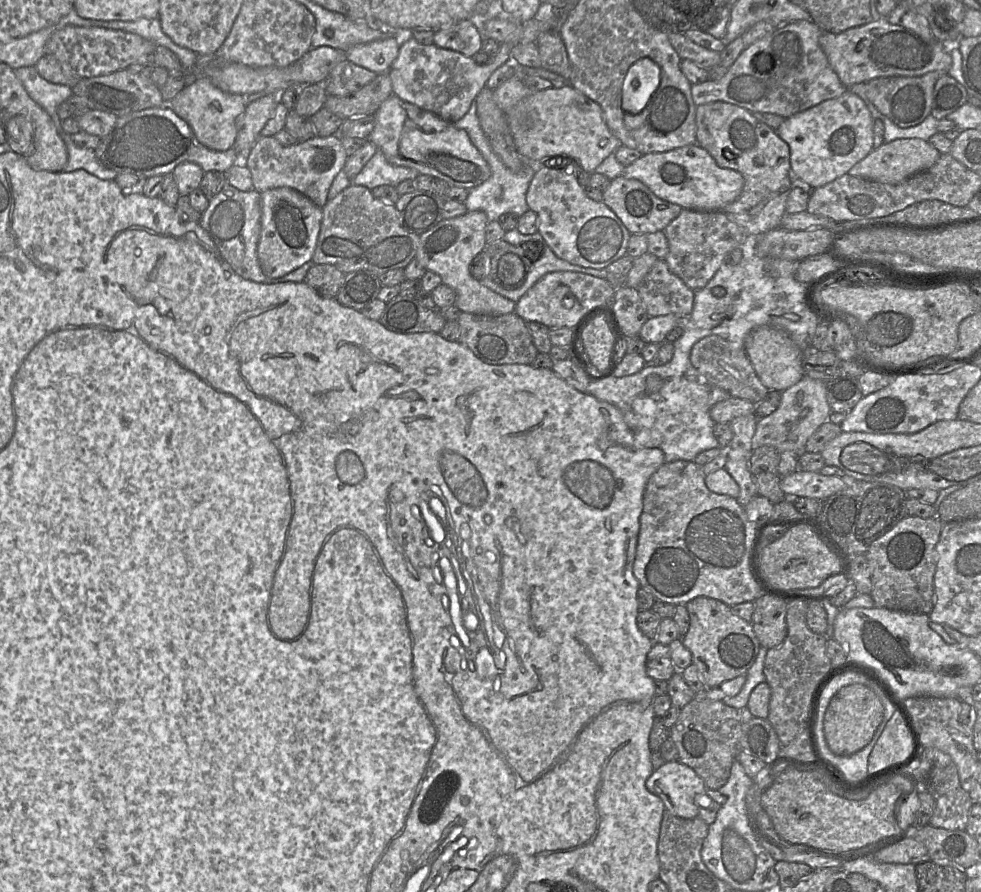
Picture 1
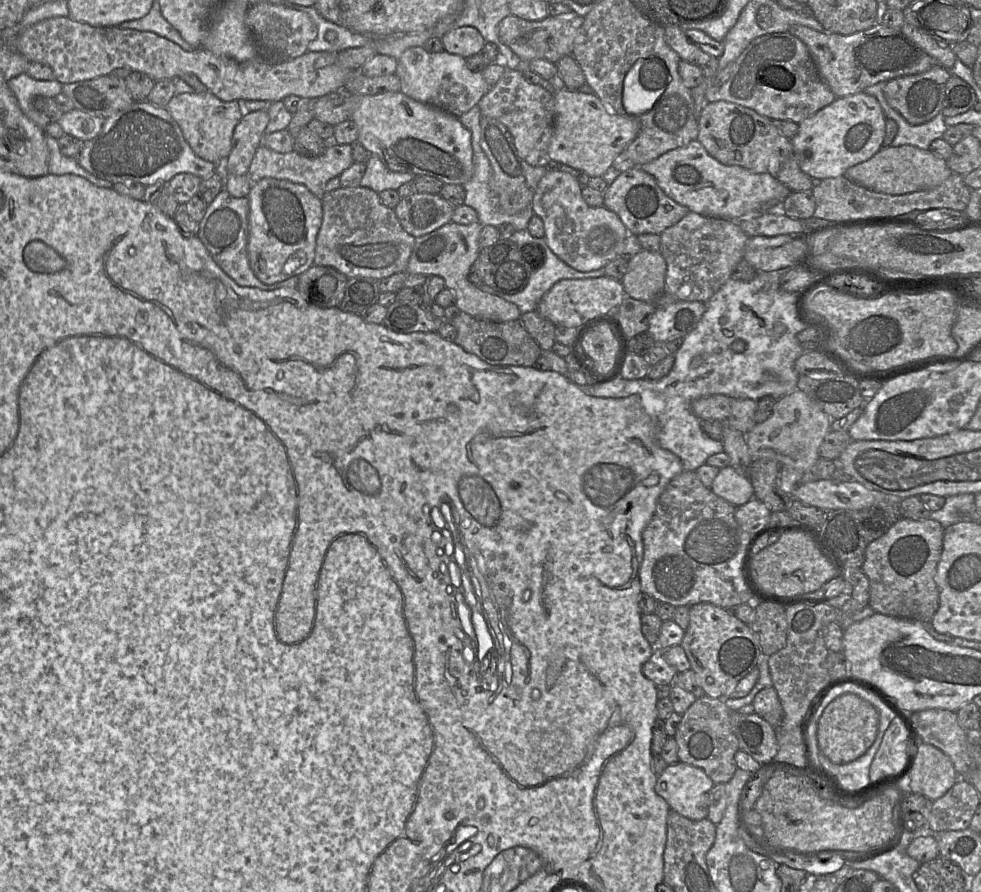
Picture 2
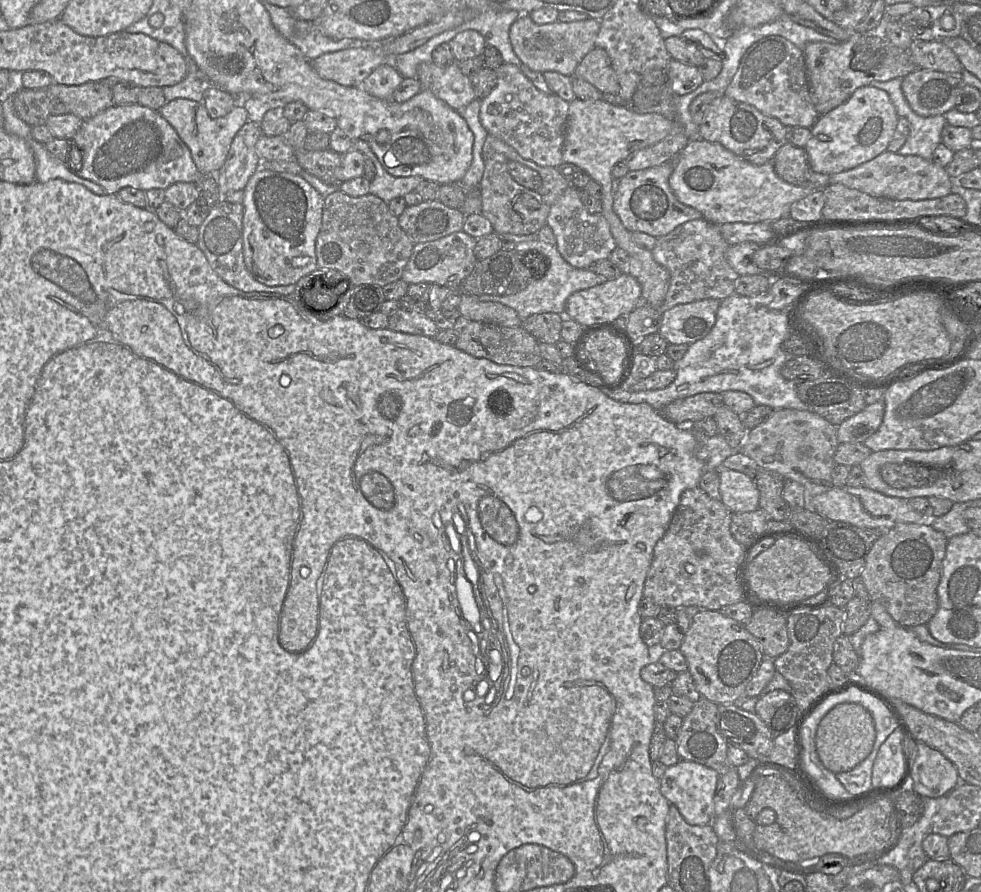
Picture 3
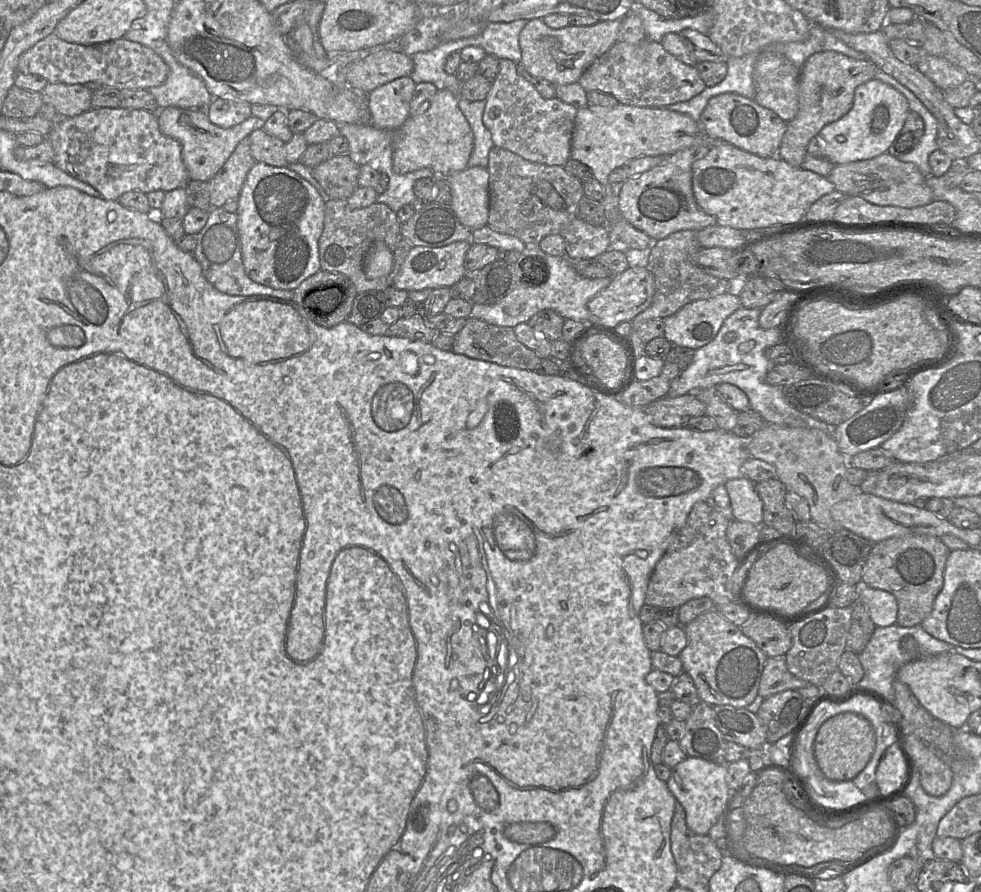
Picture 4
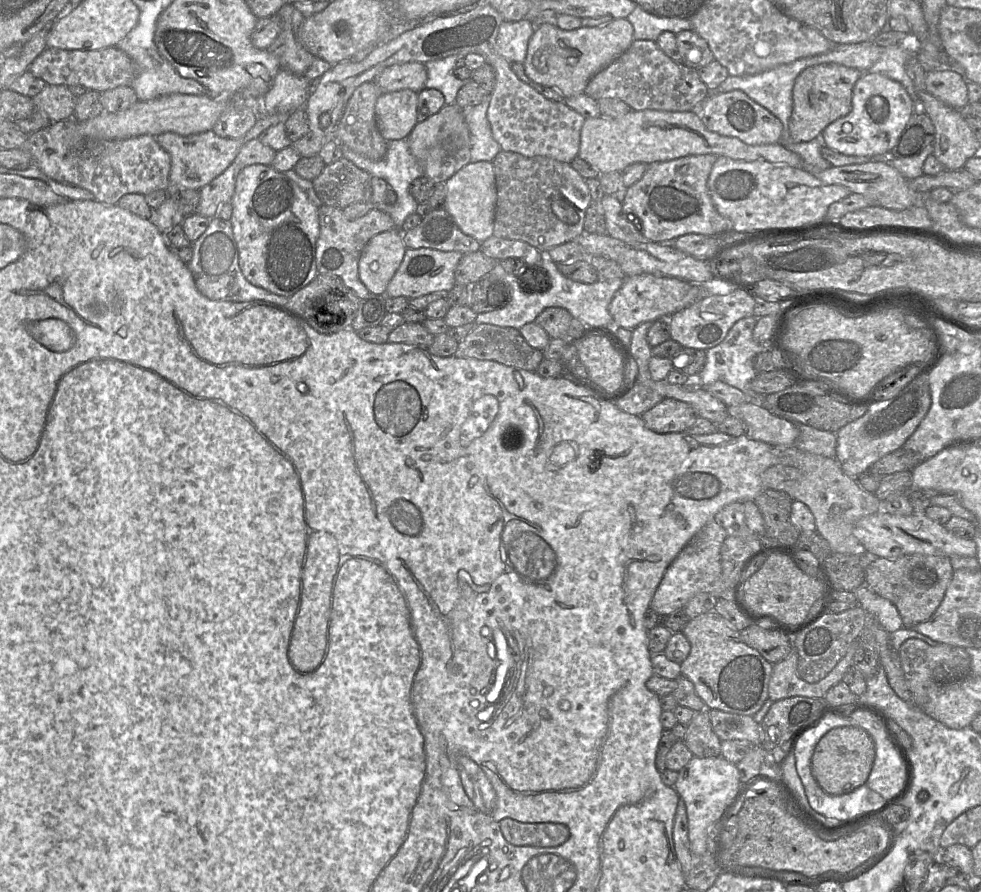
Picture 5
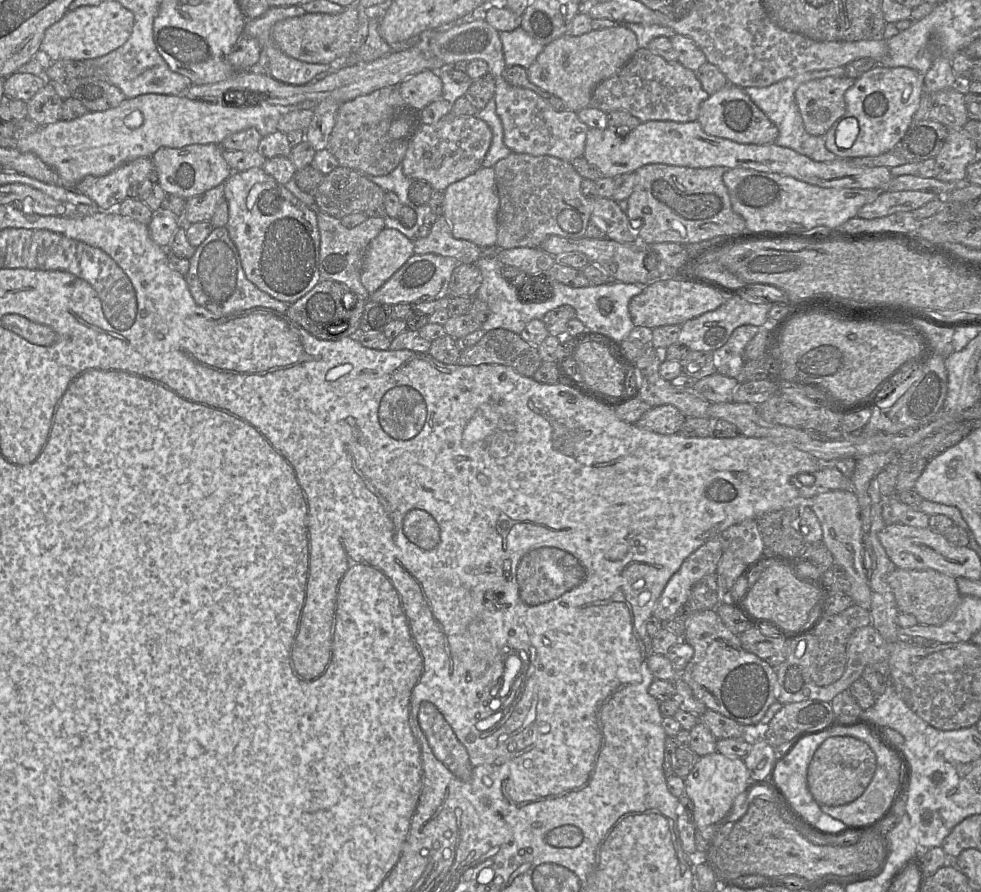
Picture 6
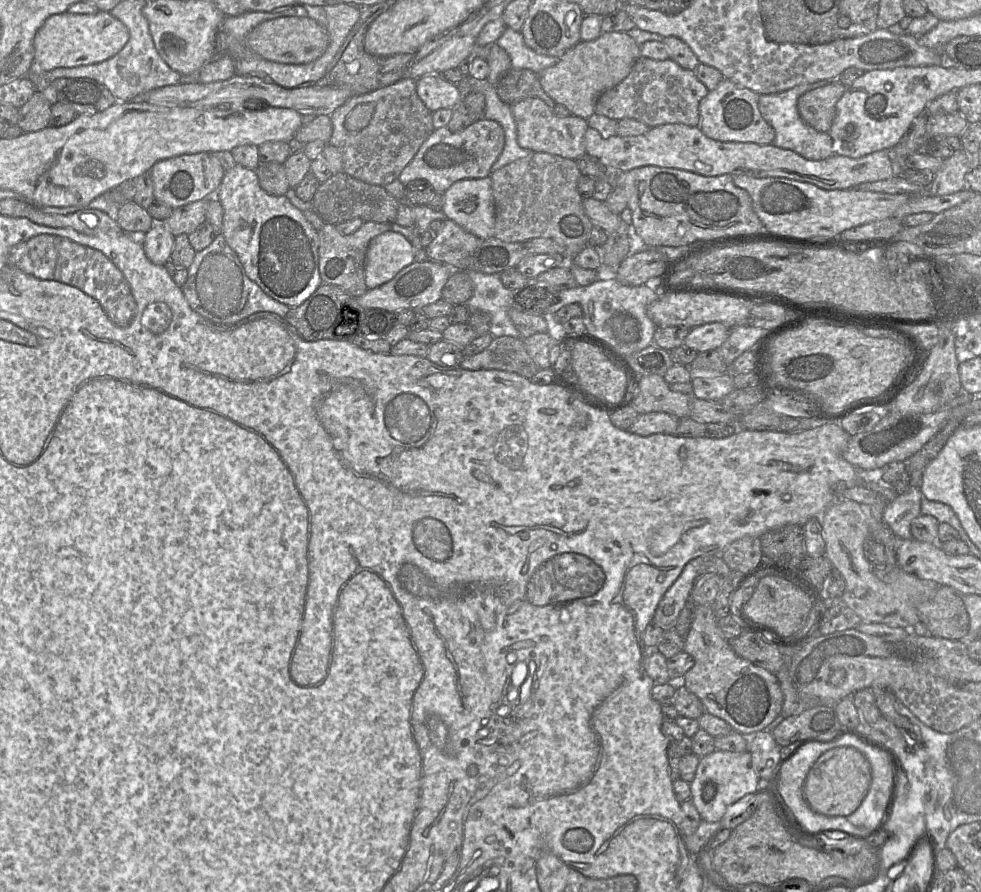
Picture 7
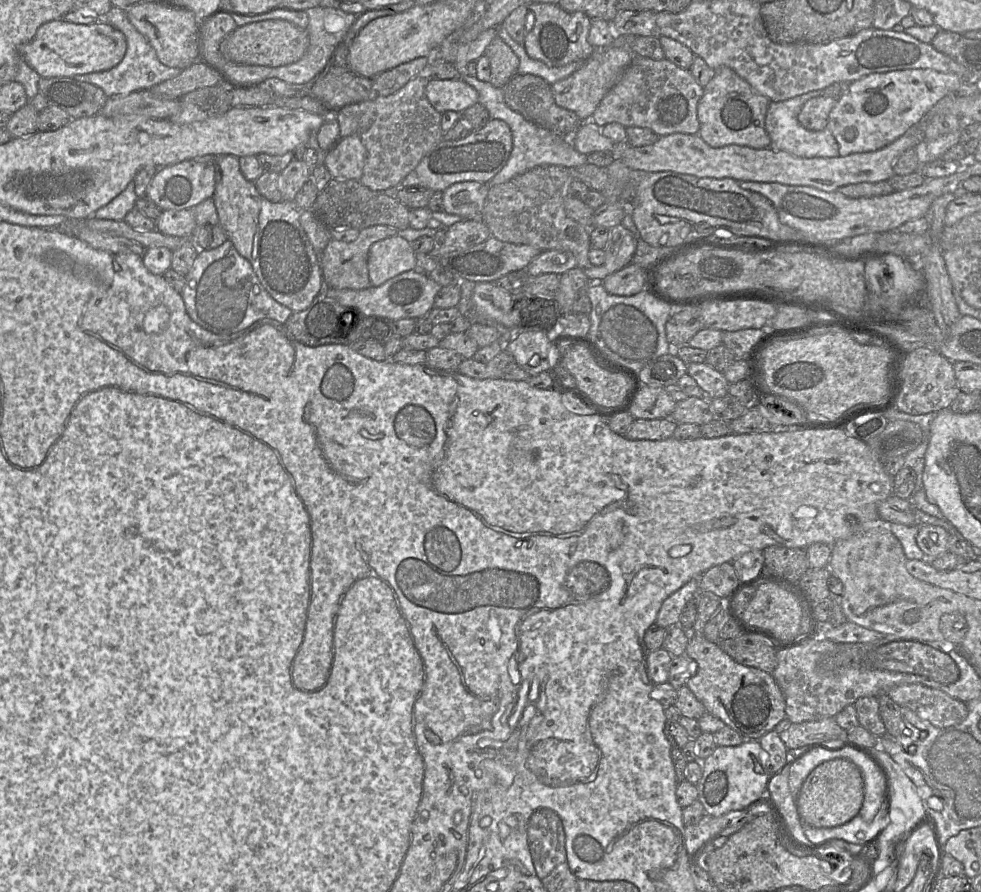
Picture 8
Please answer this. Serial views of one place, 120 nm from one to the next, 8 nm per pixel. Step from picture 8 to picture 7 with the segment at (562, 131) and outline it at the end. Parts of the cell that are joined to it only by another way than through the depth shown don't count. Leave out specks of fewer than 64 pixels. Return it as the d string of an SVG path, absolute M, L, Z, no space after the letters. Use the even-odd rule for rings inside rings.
M530 69L509 70L498 82L496 89L501 100L512 106L527 98L539 98L559 117L568 117L571 112L554 101L542 88L538 74Z

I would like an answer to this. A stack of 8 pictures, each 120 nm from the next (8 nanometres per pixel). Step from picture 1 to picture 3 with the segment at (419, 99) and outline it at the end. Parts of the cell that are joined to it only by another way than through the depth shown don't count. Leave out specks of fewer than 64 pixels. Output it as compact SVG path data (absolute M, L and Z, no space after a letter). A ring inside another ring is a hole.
M433 61L422 63L417 70L422 90L430 90L454 110L467 106L476 99L470 77L464 75L459 62L441 67Z

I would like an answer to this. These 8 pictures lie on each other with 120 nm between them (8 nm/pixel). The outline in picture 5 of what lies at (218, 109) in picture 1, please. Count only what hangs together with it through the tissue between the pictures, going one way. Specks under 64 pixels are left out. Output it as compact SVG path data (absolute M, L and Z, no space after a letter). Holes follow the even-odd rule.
M288 114L259 115L254 126L243 138L238 139L219 137L212 130L188 136L182 136L173 132L158 135L155 137L157 142L171 158L169 174L170 187L200 190L233 163L240 148L246 142L258 138L265 130L280 122L285 123Z

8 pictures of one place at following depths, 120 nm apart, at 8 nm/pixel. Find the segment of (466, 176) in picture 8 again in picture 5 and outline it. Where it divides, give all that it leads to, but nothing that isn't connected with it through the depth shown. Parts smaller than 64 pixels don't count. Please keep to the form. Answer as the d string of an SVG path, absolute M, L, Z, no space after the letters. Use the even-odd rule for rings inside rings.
M444 105L436 114L418 122L407 137L411 154L421 165L424 176L434 183L446 182L456 172L470 163L471 140L462 108Z

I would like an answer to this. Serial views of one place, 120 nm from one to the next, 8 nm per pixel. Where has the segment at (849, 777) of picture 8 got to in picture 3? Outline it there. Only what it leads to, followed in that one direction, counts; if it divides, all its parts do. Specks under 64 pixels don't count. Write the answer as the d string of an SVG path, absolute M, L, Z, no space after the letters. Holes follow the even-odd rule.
M854 702L837 704L820 722L816 733L816 748L822 764L837 774L849 771L866 759L876 739L874 719L869 710Z

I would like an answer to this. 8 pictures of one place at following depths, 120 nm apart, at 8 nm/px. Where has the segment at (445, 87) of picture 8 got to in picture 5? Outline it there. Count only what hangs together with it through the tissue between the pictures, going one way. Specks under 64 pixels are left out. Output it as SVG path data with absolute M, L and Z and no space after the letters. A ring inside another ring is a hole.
M407 62L385 68L374 80L382 92L410 89L416 93L425 88L427 69L424 63Z

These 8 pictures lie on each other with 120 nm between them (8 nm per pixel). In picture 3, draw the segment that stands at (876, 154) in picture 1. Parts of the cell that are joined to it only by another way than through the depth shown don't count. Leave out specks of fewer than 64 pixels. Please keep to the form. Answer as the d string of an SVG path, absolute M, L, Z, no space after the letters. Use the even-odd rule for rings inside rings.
M888 150L846 171L830 175L829 184L843 184L874 197L893 200L926 200L951 193L951 177L945 167L916 155L901 155Z

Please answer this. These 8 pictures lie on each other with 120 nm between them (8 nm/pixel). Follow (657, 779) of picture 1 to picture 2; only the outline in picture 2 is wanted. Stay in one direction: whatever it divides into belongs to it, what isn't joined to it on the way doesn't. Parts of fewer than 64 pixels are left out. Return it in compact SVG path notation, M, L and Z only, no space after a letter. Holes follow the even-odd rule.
M678 761L668 765L658 776L655 792L667 801L672 810L692 821L699 821L708 816L709 792L713 786L713 781L702 769Z

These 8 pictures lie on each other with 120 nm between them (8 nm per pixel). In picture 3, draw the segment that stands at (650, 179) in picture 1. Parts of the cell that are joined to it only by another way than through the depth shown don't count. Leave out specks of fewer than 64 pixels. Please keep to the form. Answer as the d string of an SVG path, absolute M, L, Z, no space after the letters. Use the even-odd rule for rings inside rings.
M704 139L690 141L674 158L674 169L669 178L669 185L677 199L703 215L703 218L716 225L725 223L772 223L790 216L793 203L815 191L813 184L795 186L779 178L774 170L772 161L763 165L754 165L719 143L711 143Z

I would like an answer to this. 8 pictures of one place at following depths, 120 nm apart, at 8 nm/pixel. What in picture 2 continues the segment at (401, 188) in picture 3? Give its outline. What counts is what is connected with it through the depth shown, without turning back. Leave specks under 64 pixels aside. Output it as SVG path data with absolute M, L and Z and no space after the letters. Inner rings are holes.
M369 154L360 186L380 193L386 189L398 190L401 185L412 181L413 178L414 175L410 173L391 171L376 155Z

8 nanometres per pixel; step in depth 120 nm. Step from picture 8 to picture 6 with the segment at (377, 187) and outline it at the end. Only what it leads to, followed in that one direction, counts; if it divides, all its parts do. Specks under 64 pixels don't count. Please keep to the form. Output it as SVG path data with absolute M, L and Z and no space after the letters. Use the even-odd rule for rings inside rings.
M391 85L377 89L369 94L361 95L340 105L336 121L330 135L328 149L338 160L338 164L372 176L384 176L400 165L409 146L409 139L393 139L389 136L389 127L395 116L408 106L404 102L399 85Z

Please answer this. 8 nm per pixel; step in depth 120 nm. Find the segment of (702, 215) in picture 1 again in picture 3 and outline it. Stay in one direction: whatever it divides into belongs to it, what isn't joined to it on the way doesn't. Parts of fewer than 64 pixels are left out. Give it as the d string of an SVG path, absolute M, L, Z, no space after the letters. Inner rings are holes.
M705 218L688 221L669 234L657 238L653 250L654 260L670 274L670 285L666 297L658 308L661 313L679 304L703 299L724 300L735 293L740 277L728 264L725 253L729 245L723 239L719 225Z

